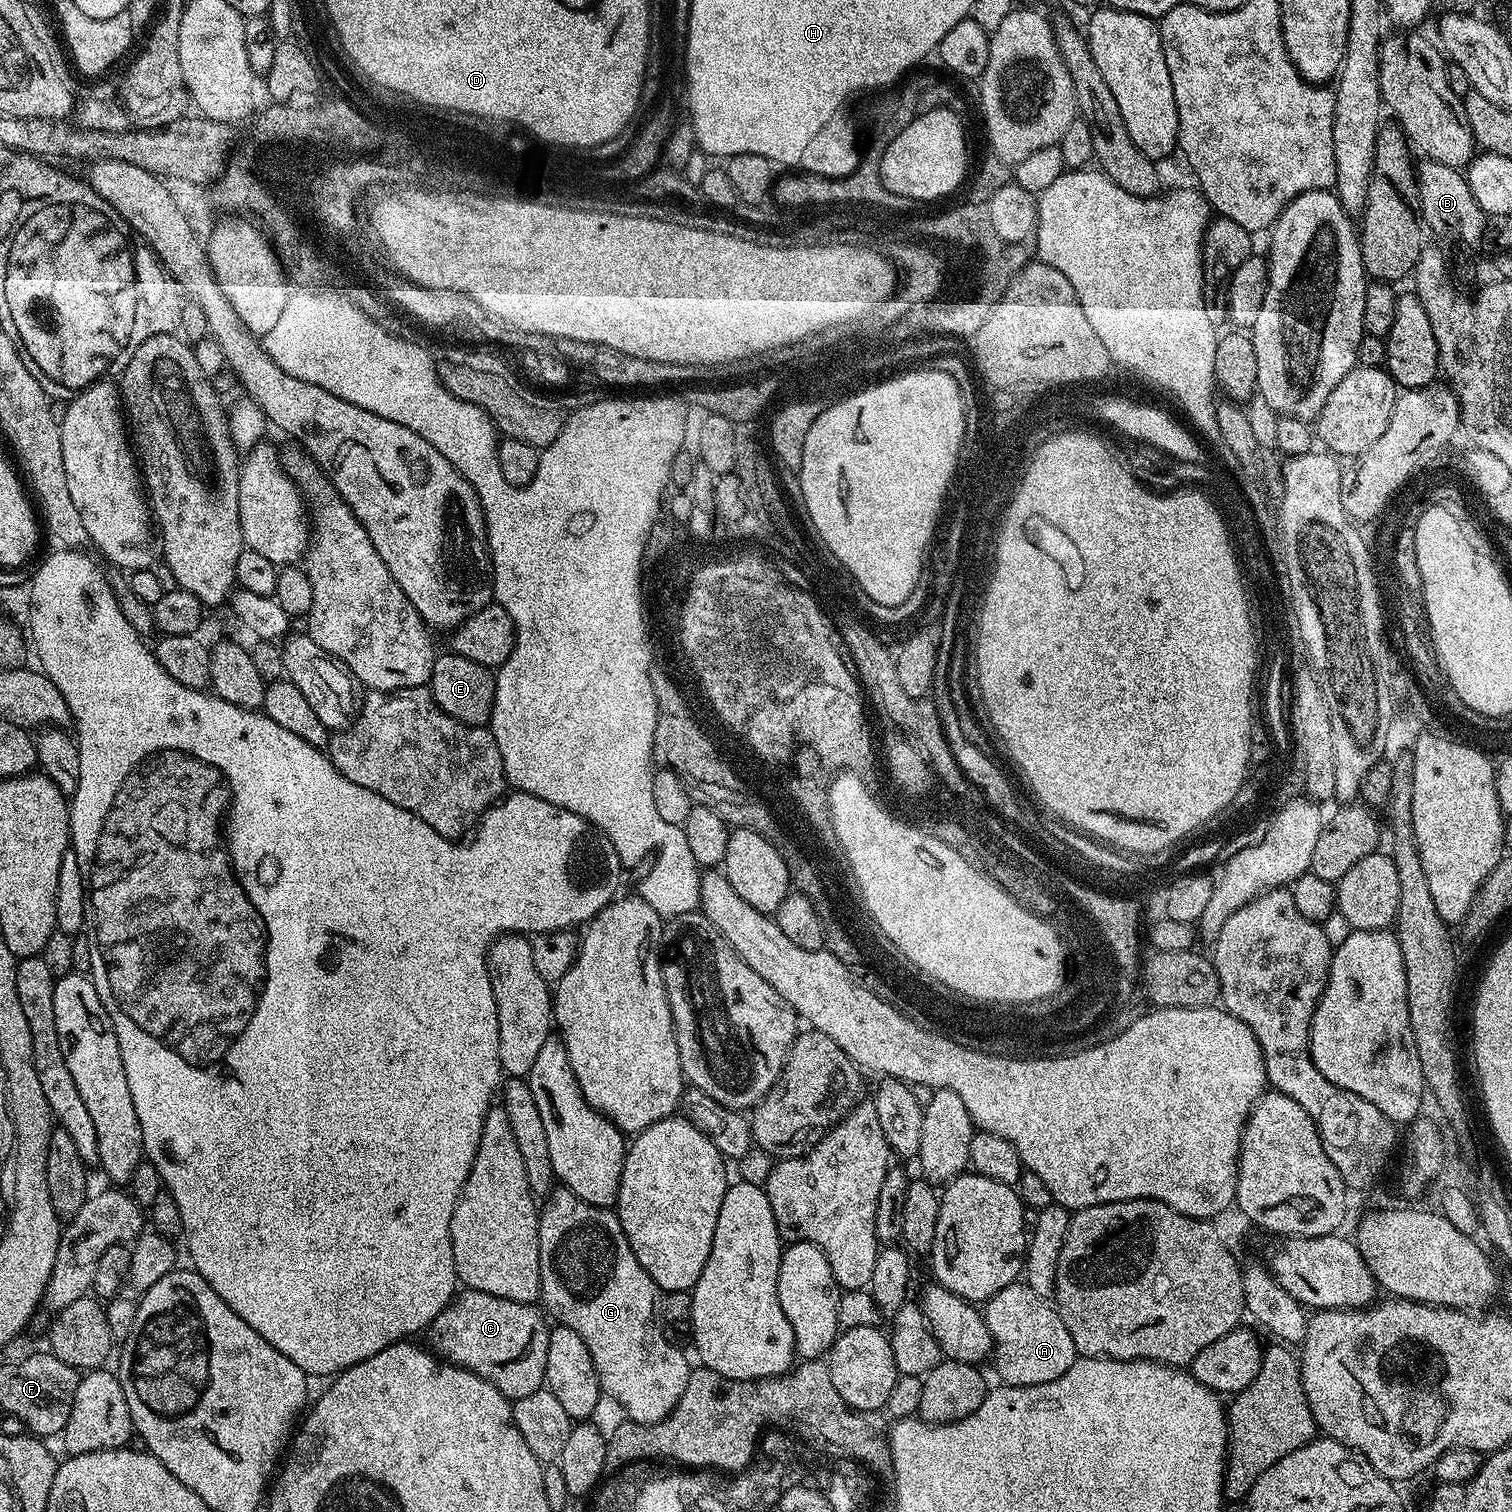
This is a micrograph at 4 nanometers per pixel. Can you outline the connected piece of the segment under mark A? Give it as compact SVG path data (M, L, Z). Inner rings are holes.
M1017 1282L998 1290L998 1294L991 1296L983 1305L984 1321L992 1335L994 1345L994 1360L996 1356L996 1372L1003 1383L1008 1386L1034 1386L1035 1384L1049 1384L1054 1378L1062 1378L1066 1370L1070 1370L1072 1363L1078 1358L1074 1338L1070 1338L1070 1330L1062 1322L1056 1312L1055 1303L1051 1299L1034 1294L1030 1286Z

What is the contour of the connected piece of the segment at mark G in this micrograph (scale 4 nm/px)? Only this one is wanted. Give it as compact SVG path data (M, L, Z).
M563 1186L557 1187L544 1201L546 1201L545 1204L542 1204L538 1212L540 1218L540 1225L538 1226L538 1266L540 1267L539 1303L542 1305L543 1311L549 1317L552 1315L559 1327L574 1330L574 1334L578 1334L578 1338L582 1338L582 1342L586 1342L586 1350L590 1350L590 1358L594 1362L594 1370L600 1383L601 1393L607 1399L609 1396L610 1399L617 1400L624 1407L624 1412L628 1415L625 1417L631 1423L657 1424L660 1420L666 1419L674 1410L674 1406L678 1402L682 1390L686 1390L686 1382L690 1373L690 1363L688 1364L687 1358L676 1349L679 1347L673 1341L666 1339L658 1323L656 1305L662 1295L661 1289L656 1287L656 1284L650 1278L650 1274L646 1274L646 1270L638 1262L638 1258L634 1254L634 1250L622 1230L620 1219L616 1217L616 1213L612 1208L594 1206L590 1202L578 1198L571 1190Z

